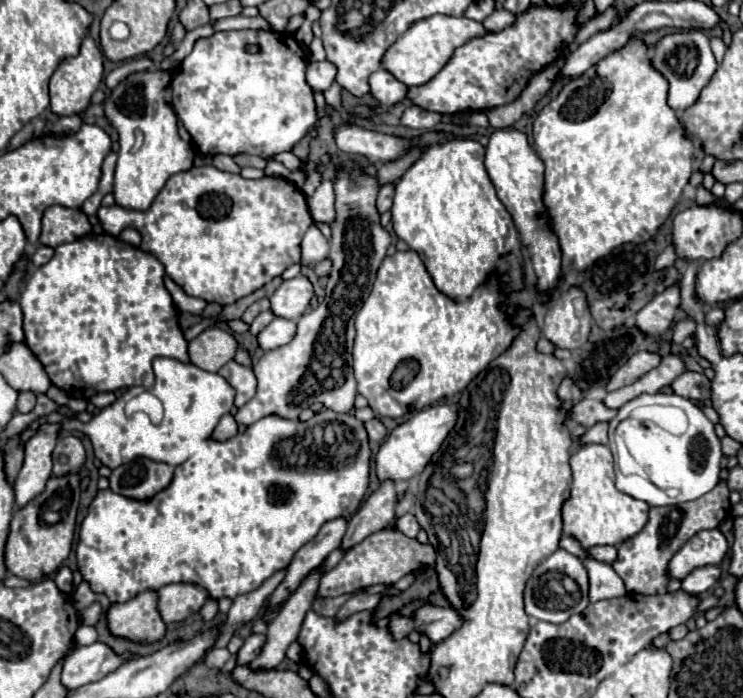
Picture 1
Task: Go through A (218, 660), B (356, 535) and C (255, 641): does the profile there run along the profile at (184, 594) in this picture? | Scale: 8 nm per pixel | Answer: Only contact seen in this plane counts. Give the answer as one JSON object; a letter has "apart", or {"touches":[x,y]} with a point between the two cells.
{"A":"apart","B":"apart","C":"apart"}

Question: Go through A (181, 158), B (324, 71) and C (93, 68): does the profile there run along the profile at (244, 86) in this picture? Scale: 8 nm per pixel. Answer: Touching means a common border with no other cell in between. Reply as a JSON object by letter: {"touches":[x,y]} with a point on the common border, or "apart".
{"A":{"touches":[171,98]},"B":{"touches":[305,78]},"C":"apart"}

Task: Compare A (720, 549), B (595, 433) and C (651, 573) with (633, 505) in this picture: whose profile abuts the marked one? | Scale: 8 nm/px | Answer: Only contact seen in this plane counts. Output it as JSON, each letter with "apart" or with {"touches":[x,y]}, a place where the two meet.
{"A":"apart","B":{"touches":[592,442]},"C":{"touches":[640,530]}}

